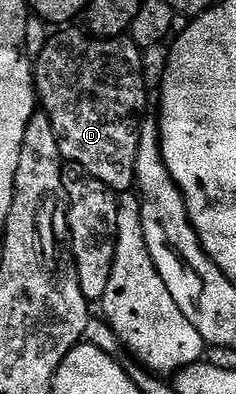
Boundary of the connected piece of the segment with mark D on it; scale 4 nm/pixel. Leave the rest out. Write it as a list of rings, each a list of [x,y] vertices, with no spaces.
[[[58,29],[58,31],[49,36],[43,51],[36,57],[33,64],[34,85],[36,88],[36,99],[40,104],[41,110],[52,121],[52,129],[58,138],[58,148],[66,163],[75,163],[84,169],[88,169],[88,173],[92,173],[92,177],[96,177],[96,181],[100,181],[111,191],[115,193],[129,192],[135,186],[134,178],[134,162],[136,161],[136,153],[140,145],[140,133],[142,132],[142,124],[146,111],[146,75],[142,72],[142,55],[143,48],[134,44],[133,39],[129,37],[119,37],[117,39],[100,39],[85,30],[82,31],[66,31],[70,29]]]

